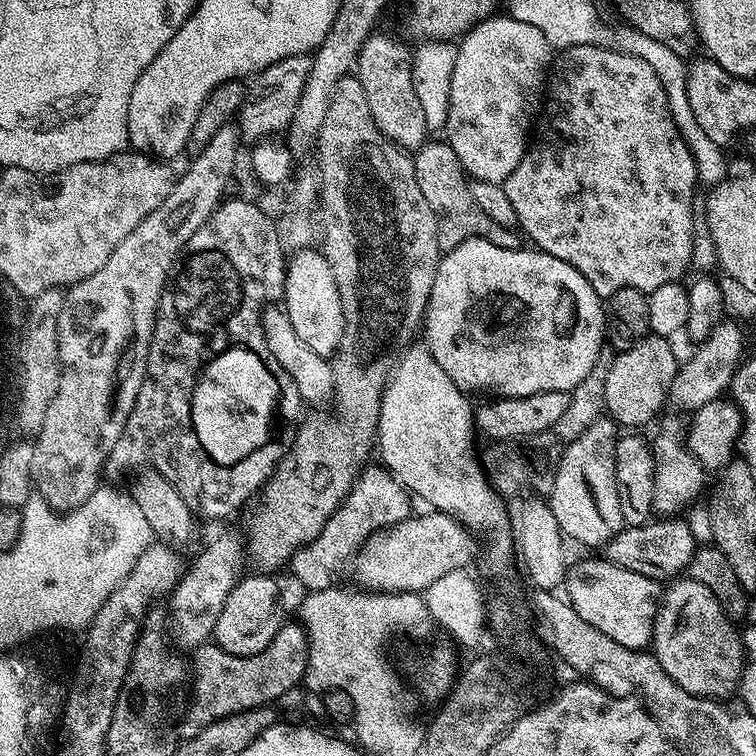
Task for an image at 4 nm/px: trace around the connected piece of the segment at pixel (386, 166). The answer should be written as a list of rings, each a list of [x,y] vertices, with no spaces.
[[[349,74],[341,78],[334,86],[334,94],[330,98],[330,106],[326,110],[326,118],[320,127],[320,135],[316,137],[314,145],[316,152],[316,164],[318,169],[318,187],[320,198],[318,201],[318,224],[322,229],[322,251],[324,257],[328,259],[330,270],[334,274],[334,282],[338,286],[338,294],[342,302],[344,311],[344,329],[340,345],[336,347],[334,355],[331,357],[332,377],[334,378],[334,404],[340,407],[340,416],[331,416],[328,410],[316,410],[313,416],[305,415],[299,421],[294,435],[288,445],[288,452],[276,464],[272,477],[265,481],[262,491],[259,493],[258,500],[264,505],[253,514],[248,520],[248,536],[246,532],[246,556],[257,564],[259,571],[264,574],[275,573],[275,568],[280,568],[289,563],[292,555],[300,548],[307,546],[318,534],[322,532],[322,526],[332,517],[334,510],[348,496],[348,492],[354,486],[354,482],[360,477],[366,465],[369,463],[368,455],[373,455],[374,445],[377,443],[376,427],[380,417],[380,403],[384,386],[388,383],[390,369],[393,367],[394,358],[399,357],[401,351],[413,343],[412,335],[417,335],[421,327],[424,311],[428,308],[428,299],[434,286],[436,271],[442,259],[442,253],[438,246],[438,222],[434,210],[430,210],[430,202],[426,202],[426,197],[422,194],[422,189],[418,187],[418,178],[414,174],[414,162],[412,156],[403,148],[399,148],[394,142],[390,142],[378,130],[374,118],[370,118],[370,106],[366,103],[366,90],[362,90],[359,79],[355,75]]]

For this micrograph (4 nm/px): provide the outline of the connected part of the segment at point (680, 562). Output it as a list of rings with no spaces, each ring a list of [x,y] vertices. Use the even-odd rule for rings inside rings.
[[[656,518],[642,526],[624,527],[617,536],[610,538],[608,543],[603,545],[603,559],[614,562],[626,570],[634,570],[634,574],[646,574],[646,578],[651,580],[663,581],[664,576],[668,576],[667,578],[679,577],[687,569],[698,547],[698,541],[696,541],[695,534],[692,533],[691,526],[680,519],[684,518]]]

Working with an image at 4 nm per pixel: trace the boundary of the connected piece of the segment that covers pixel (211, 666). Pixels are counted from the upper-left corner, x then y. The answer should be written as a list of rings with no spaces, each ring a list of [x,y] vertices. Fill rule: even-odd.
[[[284,622],[281,623],[278,634],[274,634],[270,646],[266,646],[266,650],[258,654],[249,656],[230,654],[215,642],[209,642],[191,649],[190,660],[190,676],[193,684],[192,688],[190,684],[186,715],[178,724],[178,732],[180,728],[181,737],[184,738],[198,734],[206,726],[230,714],[275,705],[277,703],[275,700],[282,699],[295,684],[299,685],[303,681],[308,661],[308,635],[304,632],[303,624]]]

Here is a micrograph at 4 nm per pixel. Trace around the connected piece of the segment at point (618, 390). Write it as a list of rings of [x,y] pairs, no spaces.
[[[649,334],[624,352],[616,352],[606,374],[606,398],[604,407],[607,415],[617,425],[636,430],[639,424],[648,424],[665,411],[664,403],[670,400],[672,383],[678,371],[678,359],[672,349],[673,341],[666,336]]]

